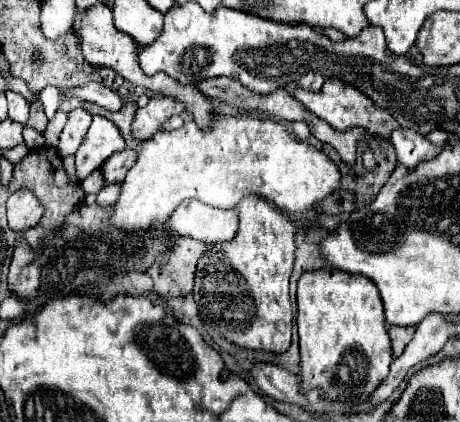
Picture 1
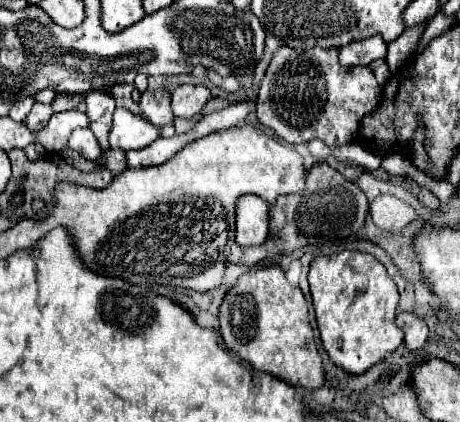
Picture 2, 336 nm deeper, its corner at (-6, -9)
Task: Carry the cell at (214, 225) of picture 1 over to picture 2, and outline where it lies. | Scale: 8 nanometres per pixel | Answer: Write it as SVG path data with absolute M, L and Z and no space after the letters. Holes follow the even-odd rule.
M244 195L236 207L236 243L242 247L262 245L268 237L270 205L256 195Z

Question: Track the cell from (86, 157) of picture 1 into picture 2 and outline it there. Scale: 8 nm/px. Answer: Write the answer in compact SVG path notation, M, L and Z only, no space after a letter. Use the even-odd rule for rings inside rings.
M122 107L116 109L112 131L110 131L112 149L116 149L116 147L122 147L126 151L142 149L158 137L160 137L160 127L146 121L146 117L134 115L132 111L122 109Z

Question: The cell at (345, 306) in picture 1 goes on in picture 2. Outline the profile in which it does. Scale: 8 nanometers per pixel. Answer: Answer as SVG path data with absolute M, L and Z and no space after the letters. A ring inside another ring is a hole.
M342 251L330 257L314 257L308 281L324 349L338 367L348 373L364 373L402 343L404 333L396 325L396 283L372 255Z

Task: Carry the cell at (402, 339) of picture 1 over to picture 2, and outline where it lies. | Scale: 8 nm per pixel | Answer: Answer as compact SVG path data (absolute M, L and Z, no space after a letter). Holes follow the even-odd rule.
M404 311L396 317L396 323L404 331L404 343L408 349L416 351L416 349L424 347L426 337L428 337L428 327L426 327L426 321L422 317L418 317L416 313Z

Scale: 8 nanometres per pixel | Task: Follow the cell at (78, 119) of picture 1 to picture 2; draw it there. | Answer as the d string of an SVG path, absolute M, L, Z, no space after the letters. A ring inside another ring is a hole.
M94 89L86 95L86 115L90 117L90 129L96 135L98 143L108 147L108 133L110 133L110 121L116 109L114 97L108 95L104 89Z

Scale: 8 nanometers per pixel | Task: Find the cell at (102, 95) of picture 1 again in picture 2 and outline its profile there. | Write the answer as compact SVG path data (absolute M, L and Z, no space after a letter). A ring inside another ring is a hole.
M160 87L154 91L142 93L142 115L146 115L154 125L174 125L174 115L170 109L170 91Z

